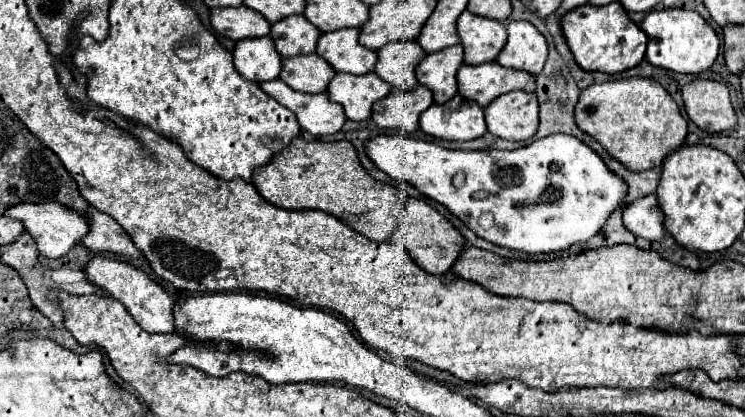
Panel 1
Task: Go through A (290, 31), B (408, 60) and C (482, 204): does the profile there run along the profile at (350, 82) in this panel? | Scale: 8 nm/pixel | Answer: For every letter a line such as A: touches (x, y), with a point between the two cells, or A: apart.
A: apart
B: touches (383, 80)
C: apart

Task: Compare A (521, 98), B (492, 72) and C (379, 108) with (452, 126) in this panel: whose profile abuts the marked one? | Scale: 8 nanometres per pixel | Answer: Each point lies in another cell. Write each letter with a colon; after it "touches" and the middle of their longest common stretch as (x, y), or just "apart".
A: touches (484, 119)
B: touches (470, 100)
C: touches (422, 114)

